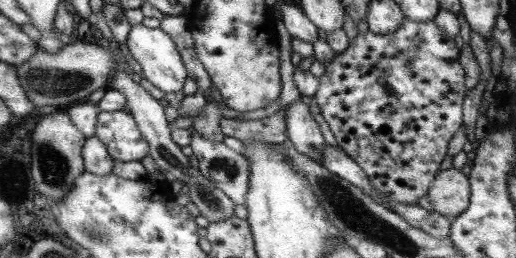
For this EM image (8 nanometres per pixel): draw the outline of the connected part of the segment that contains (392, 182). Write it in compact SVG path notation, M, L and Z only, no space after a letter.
M405 19L404 24L395 32L389 35L372 34L368 31L366 34L360 35L350 40L349 47L344 53L336 53L334 60L329 62L325 67L325 74L319 78L319 87L317 93L313 97L317 108L323 115L325 122L329 124L330 131L335 135L337 144L359 167L367 174L369 183L385 197L389 197L391 201L407 203L415 205L415 200L419 196L429 194L429 186L434 184L439 164L443 162L445 154L448 154L451 142L457 136L459 128L461 128L461 108L463 106L463 98L465 98L465 70L457 60L459 50L455 46L455 40L450 38L445 31L442 30L435 22L414 22L414 19Z

